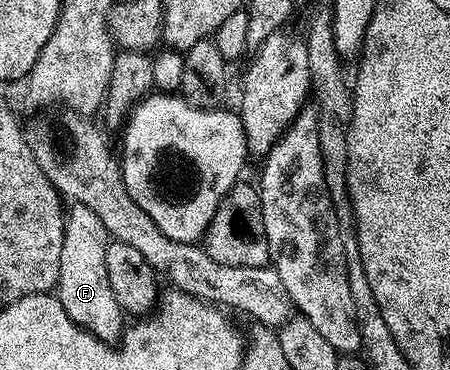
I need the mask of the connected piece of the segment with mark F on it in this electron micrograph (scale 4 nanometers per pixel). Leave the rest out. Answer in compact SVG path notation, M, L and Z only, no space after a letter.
M72 203L65 214L61 265L58 273L56 297L61 300L66 314L78 326L85 327L103 342L116 343L125 329L125 312L110 287L106 271L105 253L110 242L110 234L97 212L79 203Z

